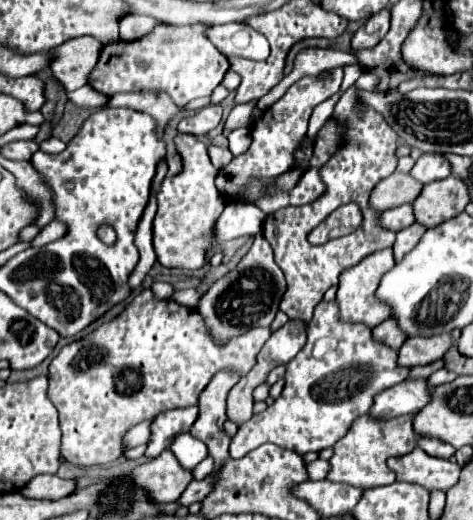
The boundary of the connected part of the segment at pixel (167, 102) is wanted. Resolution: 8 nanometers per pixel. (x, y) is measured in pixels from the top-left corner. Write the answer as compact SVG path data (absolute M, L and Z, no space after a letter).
M132 92L132 94L114 94L107 103L108 108L114 106L124 106L124 108L132 108L132 110L140 110L146 112L150 116L154 116L154 120L158 120L158 132L160 136L164 134L164 128L168 124L168 120L180 112L180 108L172 102L172 98L164 92L164 94L148 94L148 92Z

